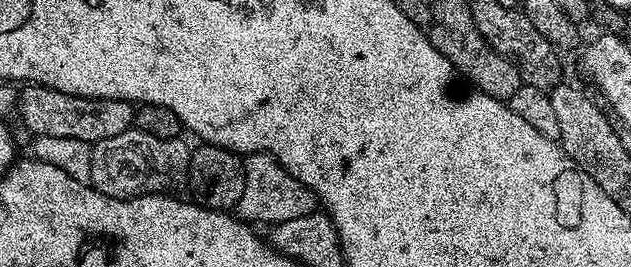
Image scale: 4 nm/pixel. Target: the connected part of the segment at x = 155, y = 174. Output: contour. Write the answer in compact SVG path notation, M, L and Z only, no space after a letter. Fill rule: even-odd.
M137 128L123 131L123 135L115 135L111 139L103 139L92 146L91 175L89 181L93 188L108 197L145 197L148 193L166 195L177 191L186 184L189 175L190 146L184 145L181 137L175 139L155 139L155 135L147 135Z

